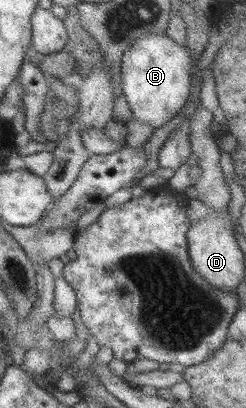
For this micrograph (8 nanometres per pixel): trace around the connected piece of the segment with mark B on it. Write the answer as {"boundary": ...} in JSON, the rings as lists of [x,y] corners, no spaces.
{"boundary":[[[151,33],[137,37],[121,55],[121,94],[128,104],[133,119],[156,128],[170,120],[185,105],[190,94],[191,57],[186,46],[181,46],[168,34]]]}

